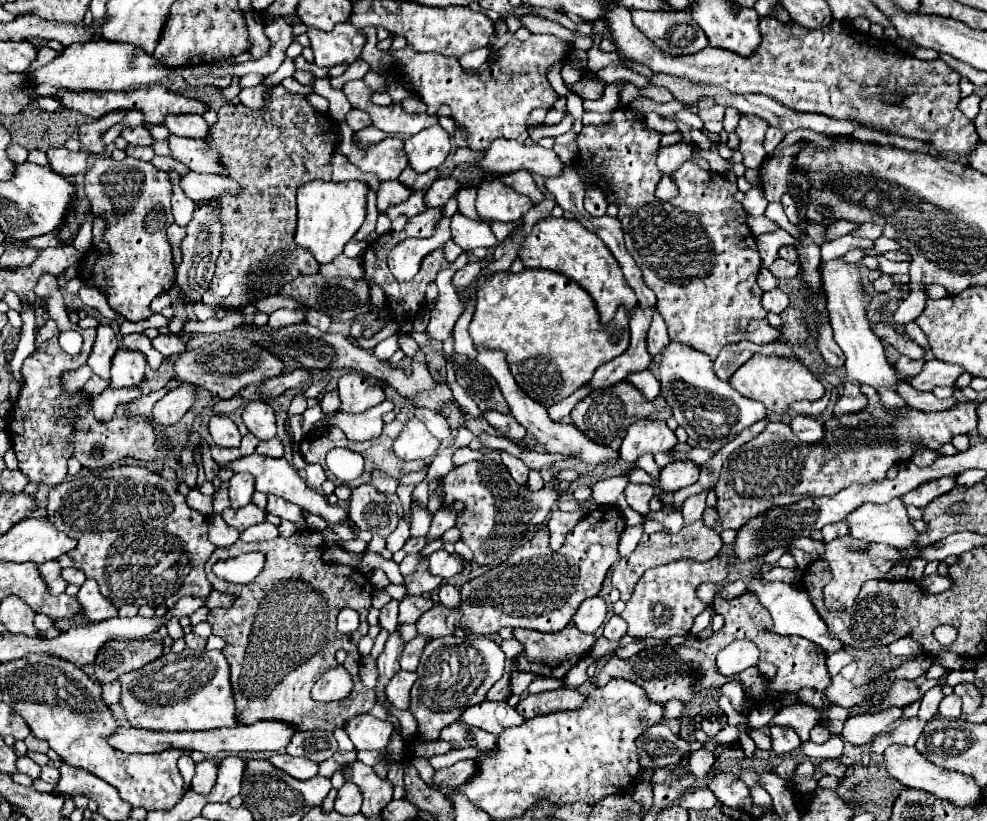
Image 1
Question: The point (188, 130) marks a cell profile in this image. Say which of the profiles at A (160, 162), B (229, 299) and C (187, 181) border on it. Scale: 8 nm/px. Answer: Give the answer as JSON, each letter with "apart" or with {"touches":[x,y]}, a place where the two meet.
{"A":"apart","B":{"touches":[210,133]},"C":"apart"}

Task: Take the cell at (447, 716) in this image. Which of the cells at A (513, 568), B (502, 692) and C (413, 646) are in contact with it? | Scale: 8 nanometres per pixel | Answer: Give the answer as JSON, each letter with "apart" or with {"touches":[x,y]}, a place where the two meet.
{"A":{"touches":[483,634]},"B":{"touches":[493,686]},"C":{"touches":[421,654]}}

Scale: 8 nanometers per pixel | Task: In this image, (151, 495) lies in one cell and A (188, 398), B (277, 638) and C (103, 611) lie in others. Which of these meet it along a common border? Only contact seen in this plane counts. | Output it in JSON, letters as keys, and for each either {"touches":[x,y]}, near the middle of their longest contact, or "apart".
{"A":"apart","B":{"touches":[206,574]},"C":{"touches":[102,593]}}

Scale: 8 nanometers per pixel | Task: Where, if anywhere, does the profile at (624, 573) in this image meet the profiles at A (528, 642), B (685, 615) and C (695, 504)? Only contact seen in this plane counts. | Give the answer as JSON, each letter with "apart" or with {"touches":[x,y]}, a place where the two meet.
{"A":"apart","B":{"touches":[668,563]},"C":{"touches":[693,522]}}

